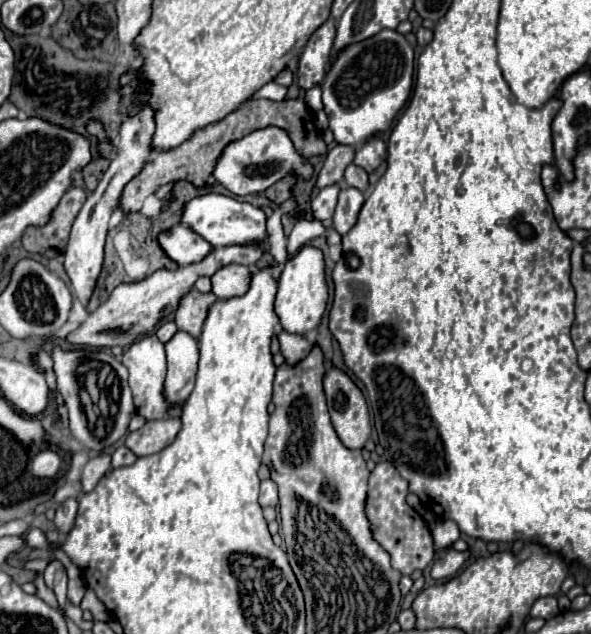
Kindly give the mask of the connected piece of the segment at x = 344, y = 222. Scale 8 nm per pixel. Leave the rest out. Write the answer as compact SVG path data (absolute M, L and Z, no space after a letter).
M351 186L341 188L339 200L335 206L335 216L333 216L333 228L339 234L347 234L355 226L363 202L365 202L365 196L357 188L351 188Z

